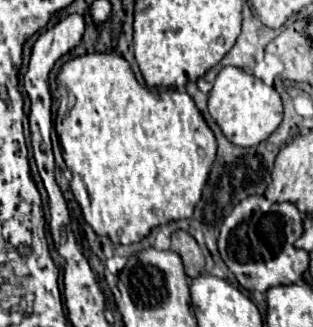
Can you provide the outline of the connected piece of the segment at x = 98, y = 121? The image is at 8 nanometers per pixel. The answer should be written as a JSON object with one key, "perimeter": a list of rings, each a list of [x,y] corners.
{"perimeter":[[[90,53],[90,55],[80,55],[80,57],[74,57],[74,59],[66,61],[58,71],[56,91],[58,91],[60,97],[58,97],[58,111],[56,111],[54,127],[56,127],[56,133],[58,133],[60,145],[62,145],[62,155],[64,155],[66,167],[72,173],[72,183],[70,183],[72,185],[72,193],[74,193],[76,201],[82,207],[84,219],[90,223],[90,227],[98,235],[108,235],[114,243],[128,245],[128,243],[136,243],[136,241],[144,239],[150,233],[150,229],[156,227],[156,225],[164,225],[164,223],[178,221],[178,219],[184,219],[184,217],[192,215],[194,205],[200,201],[202,189],[204,189],[204,185],[208,181],[208,173],[210,173],[212,163],[216,159],[216,137],[214,137],[212,129],[206,125],[204,117],[196,109],[196,105],[194,105],[194,101],[192,101],[192,97],[188,93],[162,91],[162,95],[158,95],[158,93],[154,95],[150,89],[142,87],[136,81],[128,61],[118,53]]]}

